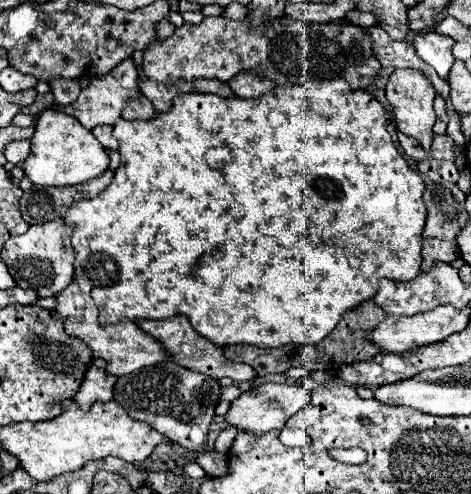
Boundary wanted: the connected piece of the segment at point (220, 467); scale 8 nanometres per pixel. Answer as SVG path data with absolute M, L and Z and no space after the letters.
M202 451L202 453L198 453L196 463L198 463L210 477L222 477L222 475L226 475L228 459L226 459L224 453L218 453L218 451Z

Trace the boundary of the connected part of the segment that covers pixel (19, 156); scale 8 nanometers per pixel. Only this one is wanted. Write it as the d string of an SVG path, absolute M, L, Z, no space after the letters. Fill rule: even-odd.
M12 141L6 147L6 159L8 161L24 161L30 153L30 141Z

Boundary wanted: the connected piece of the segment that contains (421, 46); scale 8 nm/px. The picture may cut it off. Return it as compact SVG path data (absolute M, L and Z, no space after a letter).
M426 31L426 33L414 35L414 47L416 47L418 57L422 61L426 61L428 65L432 65L442 79L448 77L448 71L454 63L452 45L454 45L454 41L450 37L440 35L436 31Z

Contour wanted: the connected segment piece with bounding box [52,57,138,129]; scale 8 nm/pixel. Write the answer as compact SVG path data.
M128 57L120 65L116 65L116 69L112 69L110 73L104 73L104 75L98 75L98 77L90 77L88 87L82 89L80 97L72 105L66 105L66 107L52 105L52 107L74 115L86 129L94 129L98 125L114 125L116 119L122 113L124 101L128 97L134 97L136 93L138 93L138 71L136 71L134 59Z

